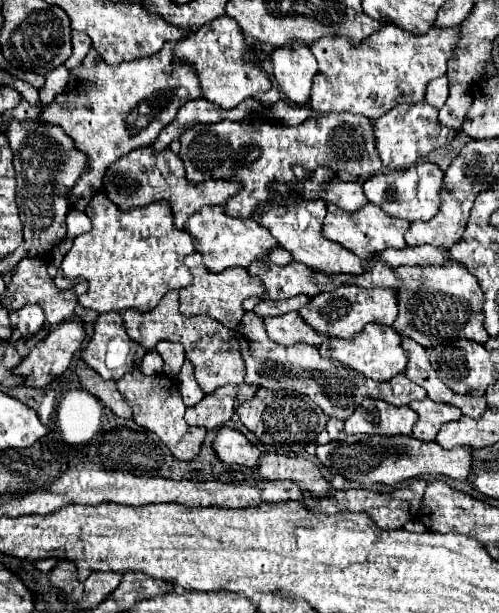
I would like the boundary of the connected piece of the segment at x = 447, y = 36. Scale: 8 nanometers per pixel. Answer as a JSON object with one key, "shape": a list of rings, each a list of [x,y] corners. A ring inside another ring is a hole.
{"shape":[[[384,25],[382,29],[360,41],[358,45],[352,45],[350,39],[344,35],[320,37],[318,41],[314,41],[314,45],[310,45],[312,55],[318,61],[318,73],[314,75],[314,85],[308,105],[316,113],[348,111],[348,113],[360,113],[370,119],[378,119],[386,111],[394,109],[394,105],[398,103],[422,101],[428,81],[442,77],[446,73],[446,63],[450,59],[450,53],[454,51],[454,41],[458,41],[458,27],[450,27],[450,29],[432,27],[428,33],[414,37],[404,29],[398,29],[394,25]]]}

